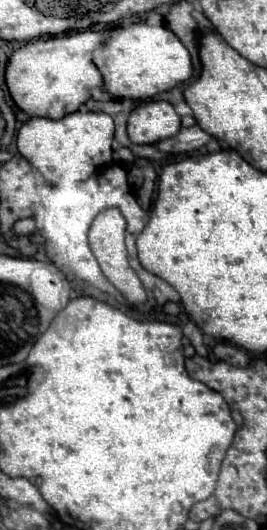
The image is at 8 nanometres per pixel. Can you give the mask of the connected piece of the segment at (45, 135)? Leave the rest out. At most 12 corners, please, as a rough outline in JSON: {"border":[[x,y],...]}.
{"border":[[108,113],[32,117],[16,149],[50,183],[112,161]]}

